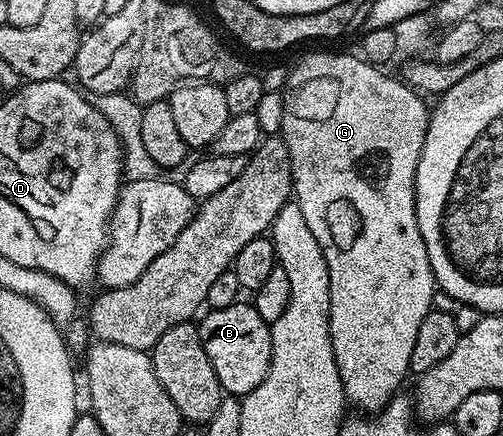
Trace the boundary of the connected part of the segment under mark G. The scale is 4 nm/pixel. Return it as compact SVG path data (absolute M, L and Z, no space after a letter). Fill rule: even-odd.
M310 53L298 66L289 70L289 77L284 88L284 123L280 134L288 147L288 159L292 167L293 200L298 202L300 215L304 215L304 223L308 223L308 231L316 235L316 243L320 243L320 251L324 251L324 259L328 263L328 287L330 288L330 338L332 339L332 355L336 355L336 367L340 371L342 386L346 392L346 400L355 410L367 414L378 410L394 398L399 392L402 380L410 373L412 346L416 344L416 335L420 332L420 323L424 323L424 315L435 308L434 293L436 282L432 263L428 263L428 247L424 247L424 235L420 235L420 227L416 223L416 167L420 159L420 151L424 147L424 139L428 131L431 110L421 96L415 93L405 81L397 76L389 77L377 65L371 65L361 56L349 57L346 53Z

